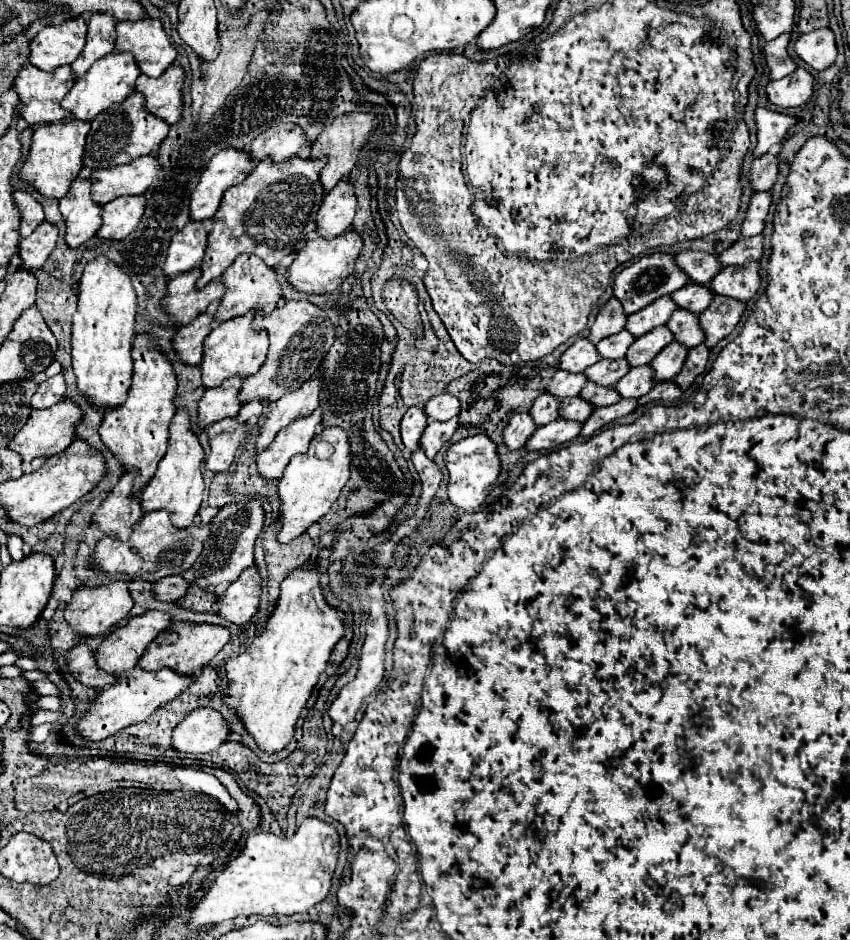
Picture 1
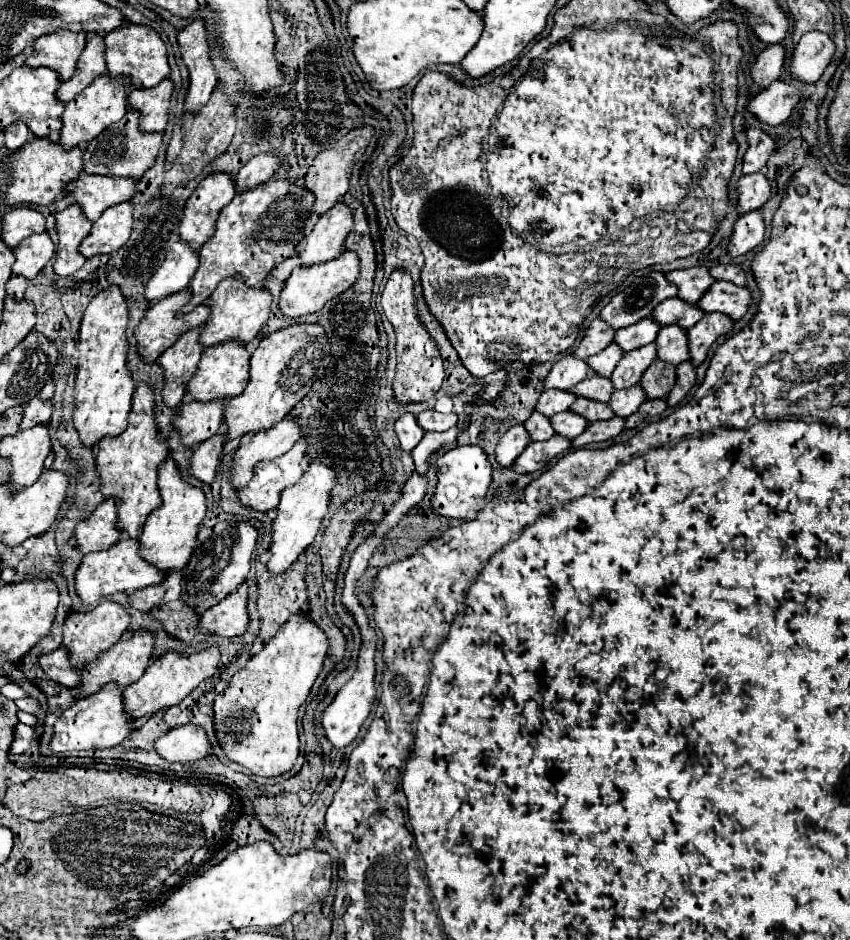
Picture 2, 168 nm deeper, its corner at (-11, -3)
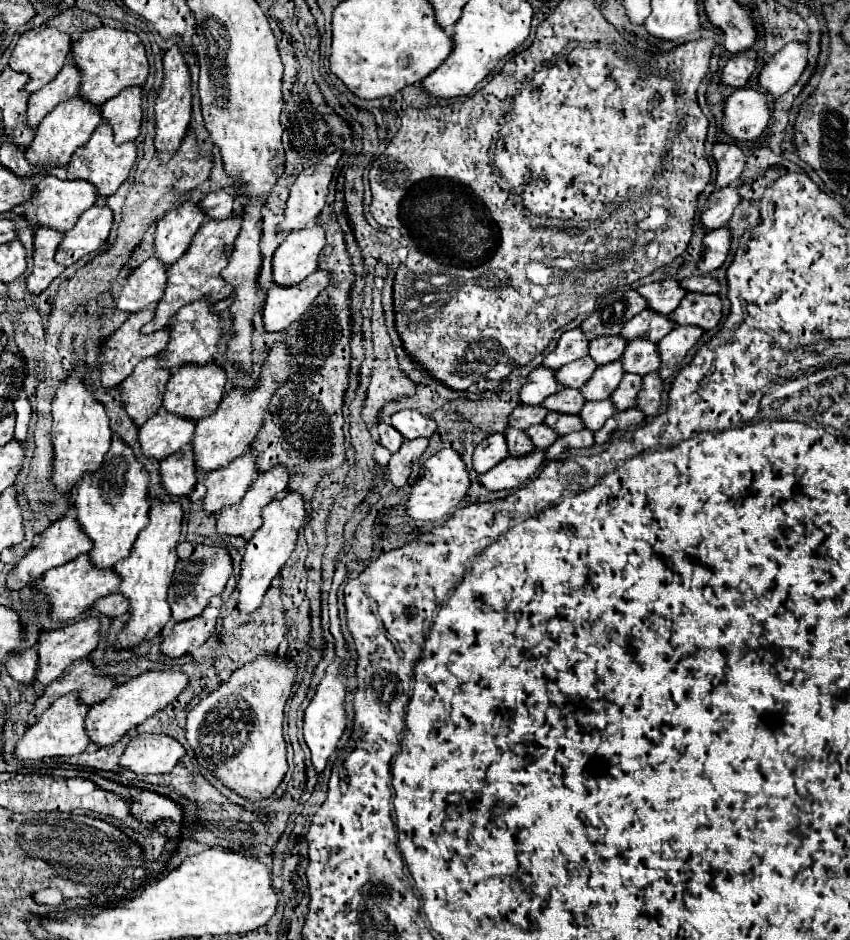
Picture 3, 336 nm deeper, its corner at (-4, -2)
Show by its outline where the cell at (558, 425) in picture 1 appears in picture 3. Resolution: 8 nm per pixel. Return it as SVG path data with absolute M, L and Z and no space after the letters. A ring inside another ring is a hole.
M535 450L535 452L521 456L521 458L507 456L495 468L481 474L479 484L489 492L519 488L521 484L525 484L525 480L529 480L541 468L543 460L545 460L543 450Z

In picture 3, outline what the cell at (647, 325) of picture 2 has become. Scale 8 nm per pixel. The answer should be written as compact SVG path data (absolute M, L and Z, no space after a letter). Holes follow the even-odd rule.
M605 336L589 342L589 356L597 360L597 366L611 364L621 358L627 342L621 336Z

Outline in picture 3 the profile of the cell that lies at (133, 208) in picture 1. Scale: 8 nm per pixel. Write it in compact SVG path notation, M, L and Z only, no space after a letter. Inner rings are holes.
M93 206L81 214L77 224L65 232L55 260L63 266L77 262L81 256L99 252L107 242L113 226L113 214L107 206Z

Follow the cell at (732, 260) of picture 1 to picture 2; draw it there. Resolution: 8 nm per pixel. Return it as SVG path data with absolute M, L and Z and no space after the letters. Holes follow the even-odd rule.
M720 263L716 267L710 269L714 279L724 279L724 281L732 281L736 285L744 285L746 283L746 271L742 271L742 267L738 263Z

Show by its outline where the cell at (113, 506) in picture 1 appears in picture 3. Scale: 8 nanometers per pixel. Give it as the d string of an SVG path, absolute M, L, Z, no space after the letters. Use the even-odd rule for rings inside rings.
M75 518L57 520L57 522L53 522L49 528L45 528L45 530L41 532L41 540L39 540L39 542L19 560L19 564L7 574L5 586L7 586L7 590L21 590L21 588L25 588L27 584L33 584L37 578L41 578L49 568L67 564L67 562L75 560L79 554L87 554L91 548L93 548L91 540L81 532L81 528L79 528L79 524L77 524Z

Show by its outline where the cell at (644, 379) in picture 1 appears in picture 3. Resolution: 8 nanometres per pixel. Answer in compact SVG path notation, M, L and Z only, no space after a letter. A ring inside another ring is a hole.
M601 400L601 402L587 402L579 416L581 416L581 422L585 424L585 428L589 428L591 432L597 432L605 420L609 416L613 416L617 412L617 408L613 408L613 402L611 400Z

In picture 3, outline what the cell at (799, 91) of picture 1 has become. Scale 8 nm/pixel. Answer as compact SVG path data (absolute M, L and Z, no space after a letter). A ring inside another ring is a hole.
M751 88L735 90L725 98L721 130L733 140L757 140L767 128L771 110L767 106L767 94Z

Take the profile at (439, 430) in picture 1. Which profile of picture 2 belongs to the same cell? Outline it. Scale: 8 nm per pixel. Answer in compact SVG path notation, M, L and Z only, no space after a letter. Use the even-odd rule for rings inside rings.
M452 427L452 429L442 431L442 433L426 433L424 439L412 451L412 459L414 459L416 471L422 473L422 475L426 475L428 469L430 469L430 457L438 449L442 449L444 445L454 445L456 437L458 437L458 427Z

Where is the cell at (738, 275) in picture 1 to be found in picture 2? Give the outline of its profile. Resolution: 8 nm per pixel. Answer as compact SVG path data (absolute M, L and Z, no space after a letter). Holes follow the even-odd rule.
M716 281L698 301L698 307L706 313L712 311L726 313L738 321L746 315L752 301L754 301L752 293L748 291L746 285L740 287L740 285L732 285L730 281Z

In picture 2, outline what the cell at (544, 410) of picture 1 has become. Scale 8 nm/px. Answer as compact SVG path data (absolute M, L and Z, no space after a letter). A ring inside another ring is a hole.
M532 413L530 419L524 423L524 427L528 431L532 431L532 441L546 441L546 439L550 439L554 435L550 419L544 417L542 413Z

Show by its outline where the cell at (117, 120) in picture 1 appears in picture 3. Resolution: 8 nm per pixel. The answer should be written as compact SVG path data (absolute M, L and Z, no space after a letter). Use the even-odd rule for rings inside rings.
M103 122L97 126L97 132L93 132L93 136L89 138L89 144L83 144L81 148L77 148L77 152L73 152L71 162L67 164L67 178L69 180L87 180L97 188L97 194L101 198L107 198L107 196L113 196L117 192L117 188L127 180L129 170L135 162L135 156L137 156L135 142L115 144L111 126Z

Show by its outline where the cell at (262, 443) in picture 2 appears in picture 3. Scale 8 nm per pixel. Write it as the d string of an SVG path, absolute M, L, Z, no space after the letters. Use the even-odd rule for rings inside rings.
M245 452L243 456L235 458L227 468L205 474L203 484L207 492L203 496L203 512L217 514L221 508L237 504L255 478L257 472L253 452Z

